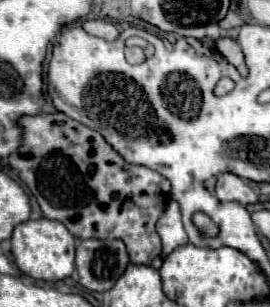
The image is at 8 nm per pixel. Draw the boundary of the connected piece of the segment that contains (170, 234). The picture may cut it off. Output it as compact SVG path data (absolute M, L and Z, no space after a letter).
M174 200L168 202L158 222L158 234L162 238L162 256L168 256L174 248L188 244L188 236L180 220L180 206Z

